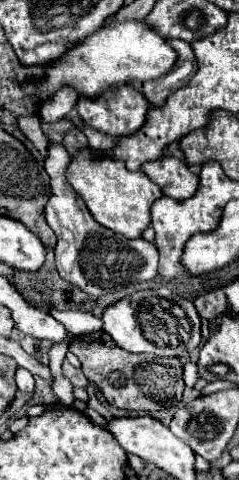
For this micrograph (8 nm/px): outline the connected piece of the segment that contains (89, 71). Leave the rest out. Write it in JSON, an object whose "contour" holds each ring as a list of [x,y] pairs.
{"contour":[[[107,21],[105,27],[91,37],[79,41],[63,57],[59,57],[45,73],[43,85],[39,85],[39,101],[47,101],[55,89],[69,83],[79,95],[97,97],[113,85],[125,85],[129,81],[147,81],[171,71],[177,61],[177,53],[151,31],[143,21]]]}

